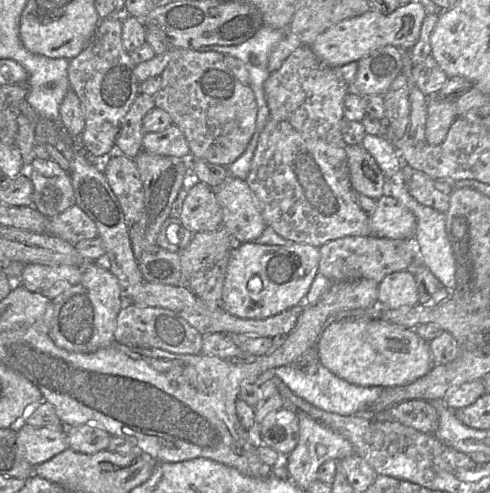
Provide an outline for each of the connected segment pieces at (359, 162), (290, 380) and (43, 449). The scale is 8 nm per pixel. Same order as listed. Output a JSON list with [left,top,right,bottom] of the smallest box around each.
[[345,145,385,200],[271,363,383,416],[15,422,68,467]]

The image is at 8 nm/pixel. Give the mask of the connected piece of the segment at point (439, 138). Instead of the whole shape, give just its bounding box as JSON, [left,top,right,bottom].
[425,96,456,145]

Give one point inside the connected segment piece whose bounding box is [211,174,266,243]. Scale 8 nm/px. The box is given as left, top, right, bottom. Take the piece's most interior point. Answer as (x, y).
(242, 218)

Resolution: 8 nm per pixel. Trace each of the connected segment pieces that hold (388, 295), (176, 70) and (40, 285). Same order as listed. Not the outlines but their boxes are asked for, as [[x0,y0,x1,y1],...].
[[378,270,419,309],[153,49,257,166],[18,264,81,300]]

